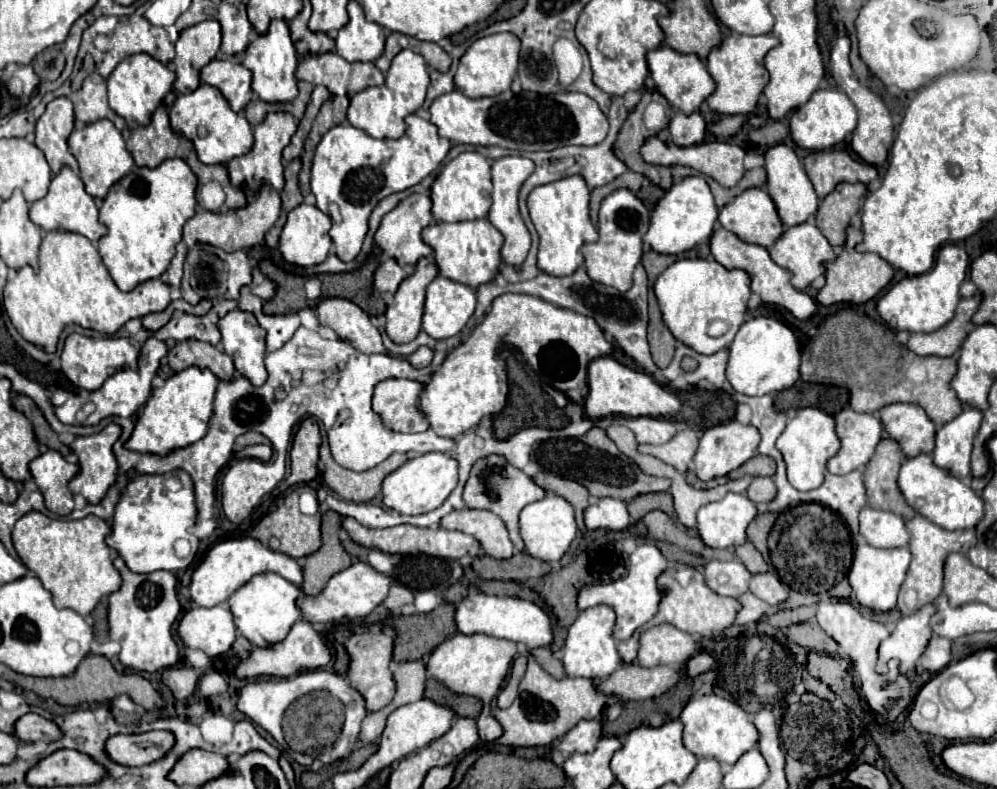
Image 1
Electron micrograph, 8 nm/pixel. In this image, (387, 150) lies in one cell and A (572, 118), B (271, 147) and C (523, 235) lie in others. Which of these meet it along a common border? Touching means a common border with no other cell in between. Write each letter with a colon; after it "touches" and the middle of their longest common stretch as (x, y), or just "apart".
A: touches (437, 130)
B: apart
C: apart

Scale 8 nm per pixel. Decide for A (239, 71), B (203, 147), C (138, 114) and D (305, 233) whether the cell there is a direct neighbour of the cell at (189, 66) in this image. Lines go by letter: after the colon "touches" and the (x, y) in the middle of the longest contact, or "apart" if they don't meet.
A: touches (204, 67)
B: touches (190, 91)
C: touches (175, 77)
D: apart

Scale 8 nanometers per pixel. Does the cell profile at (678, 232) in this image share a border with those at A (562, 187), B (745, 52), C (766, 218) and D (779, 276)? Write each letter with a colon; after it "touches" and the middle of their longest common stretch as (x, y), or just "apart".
A: apart
B: apart
C: touches (717, 217)
D: touches (712, 234)

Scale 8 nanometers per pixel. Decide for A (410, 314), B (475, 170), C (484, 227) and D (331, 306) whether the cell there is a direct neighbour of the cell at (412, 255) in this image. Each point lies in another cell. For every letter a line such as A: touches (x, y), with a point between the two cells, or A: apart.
A: touches (422, 257)
B: touches (431, 206)
C: touches (425, 241)
D: apart

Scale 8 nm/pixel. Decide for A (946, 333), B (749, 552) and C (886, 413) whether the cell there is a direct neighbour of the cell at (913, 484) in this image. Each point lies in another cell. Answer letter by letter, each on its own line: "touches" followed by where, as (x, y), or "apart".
A: apart
B: apart
C: touches (919, 454)

